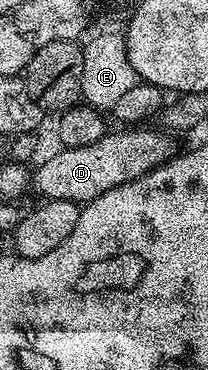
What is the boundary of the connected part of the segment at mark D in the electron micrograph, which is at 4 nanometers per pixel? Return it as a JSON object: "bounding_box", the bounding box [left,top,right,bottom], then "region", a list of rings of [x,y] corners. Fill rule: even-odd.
{"bounding_box":[32,128,175,204],"region":[[[118,128],[118,131],[107,132],[96,144],[87,144],[85,148],[58,148],[51,158],[46,158],[32,174],[33,193],[43,194],[46,200],[68,200],[85,204],[93,198],[100,197],[104,192],[116,188],[120,184],[128,184],[132,180],[142,178],[148,172],[152,172],[157,166],[163,166],[165,162],[175,157],[173,133],[159,128]]]}

